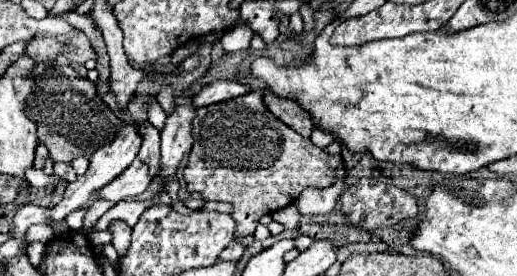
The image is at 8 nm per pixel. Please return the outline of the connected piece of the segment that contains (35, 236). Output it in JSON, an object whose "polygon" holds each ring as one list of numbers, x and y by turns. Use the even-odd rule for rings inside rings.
{"polygon":[[36,224,36,225,32,225,28,229,25,235,25,239,29,242,40,241,46,243,53,236,54,236,54,231,50,225]]}

